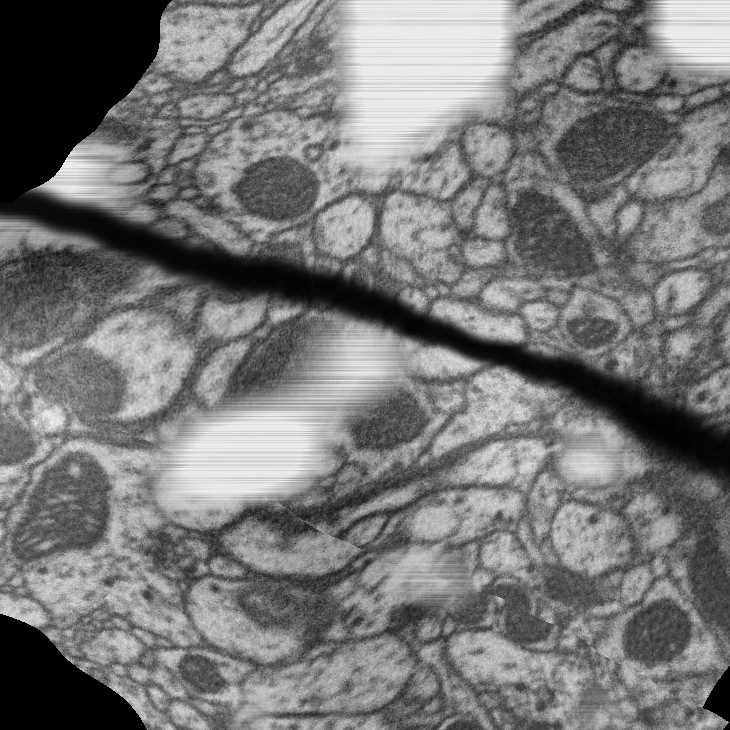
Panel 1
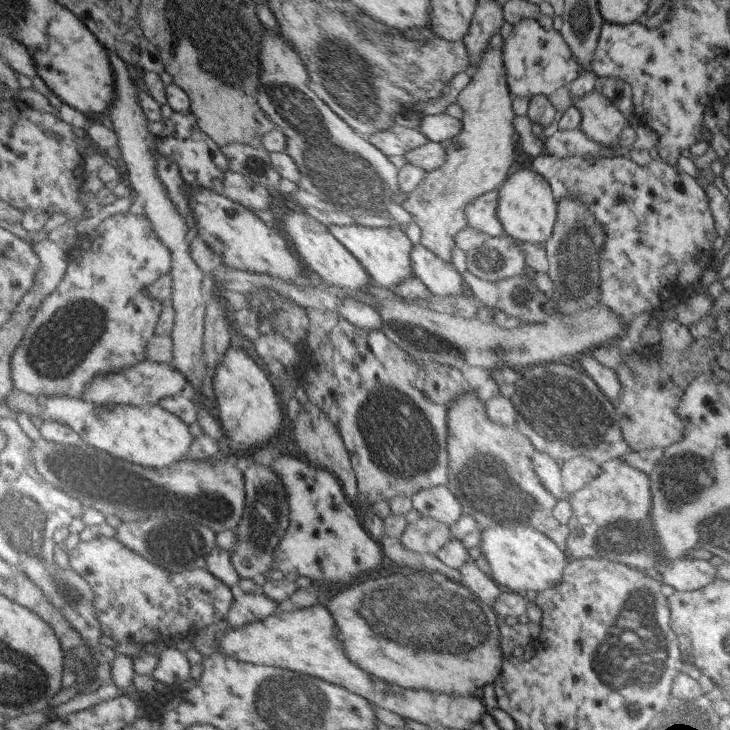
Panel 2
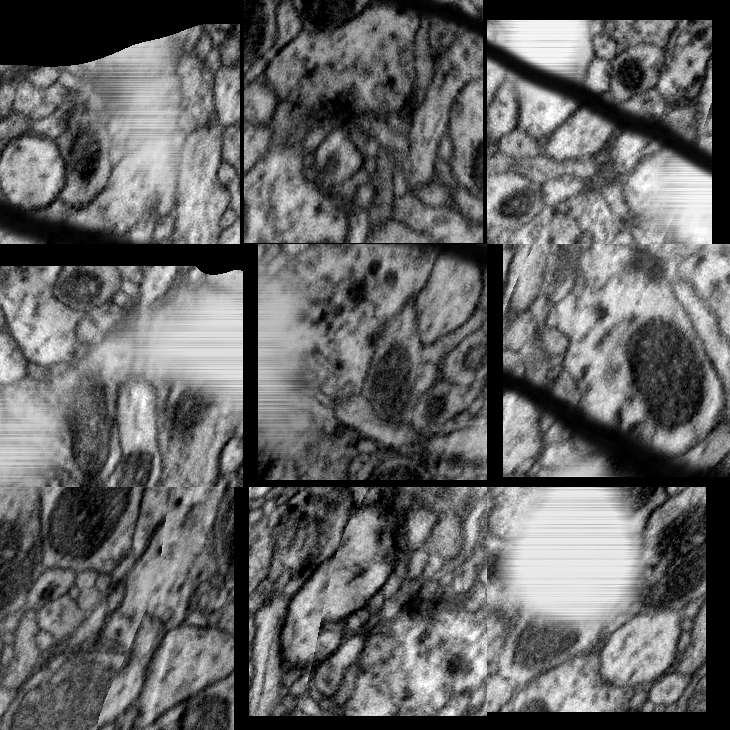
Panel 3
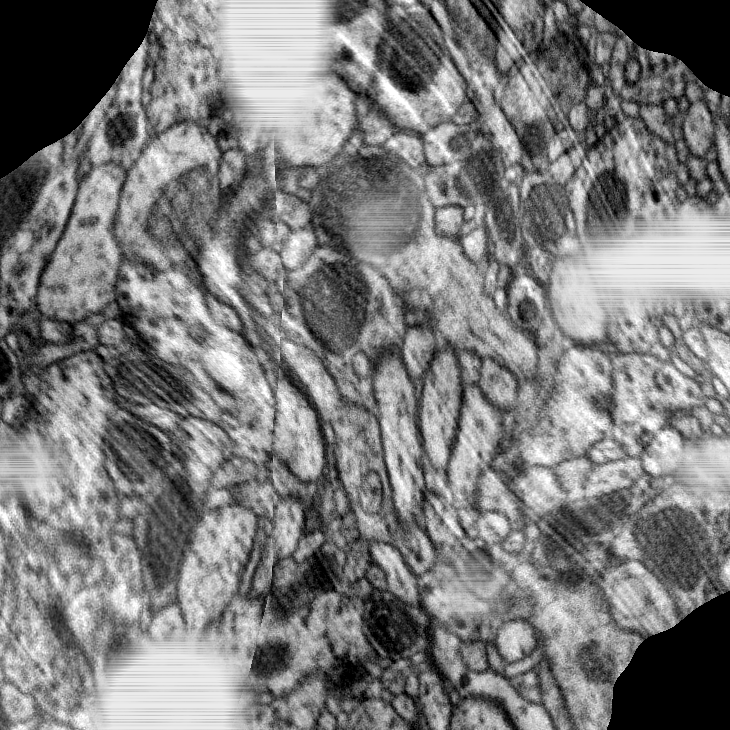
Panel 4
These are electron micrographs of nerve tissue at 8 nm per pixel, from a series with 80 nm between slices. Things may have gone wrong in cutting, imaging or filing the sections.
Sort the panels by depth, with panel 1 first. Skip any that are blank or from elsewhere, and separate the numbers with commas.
1, 4, 3, 2

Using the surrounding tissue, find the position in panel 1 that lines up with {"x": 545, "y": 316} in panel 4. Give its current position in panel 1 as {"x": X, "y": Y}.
{"x": 361, "y": 259}

